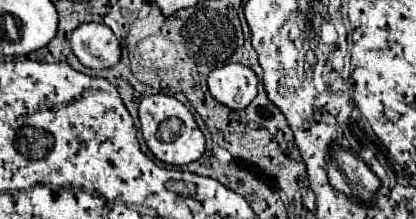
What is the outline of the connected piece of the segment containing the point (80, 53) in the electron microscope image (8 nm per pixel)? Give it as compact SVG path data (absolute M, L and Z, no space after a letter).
M80 24L70 36L70 46L86 68L102 70L120 62L120 42L106 24Z

